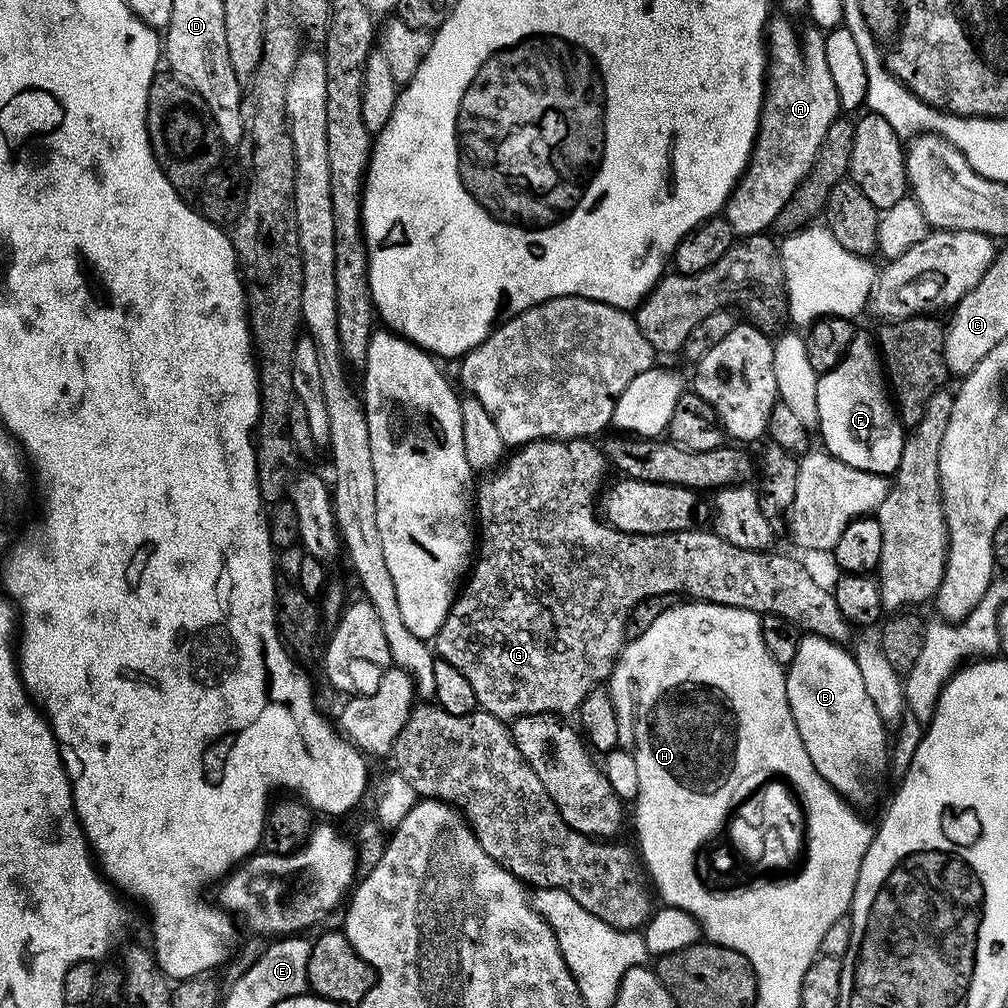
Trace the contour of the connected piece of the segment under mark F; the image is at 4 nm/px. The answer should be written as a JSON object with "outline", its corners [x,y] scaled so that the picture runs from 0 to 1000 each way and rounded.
{"outline":[[[857,327],[850,328],[831,363],[827,363],[813,374],[810,420],[812,430],[813,429],[814,435],[817,436],[816,443],[827,454],[839,458],[839,462],[847,462],[851,466],[859,466],[872,472],[881,472],[893,463],[899,426],[893,419],[879,380],[879,370],[875,364],[870,338],[866,334],[864,337]]]}

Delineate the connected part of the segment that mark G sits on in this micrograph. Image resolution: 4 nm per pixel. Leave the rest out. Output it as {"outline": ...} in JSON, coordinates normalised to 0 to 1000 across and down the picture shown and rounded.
{"outline":[[[586,436],[531,437],[525,440],[517,440],[497,459],[495,464],[487,470],[481,471],[477,475],[480,476],[477,480],[475,477],[470,488],[470,504],[474,509],[474,547],[471,549],[470,559],[467,561],[462,578],[455,584],[448,603],[444,606],[441,619],[432,631],[431,647],[436,654],[446,657],[446,661],[450,661],[450,665],[456,666],[465,675],[472,689],[472,697],[479,705],[490,708],[501,716],[507,716],[513,710],[525,710],[539,706],[555,708],[560,712],[563,712],[566,706],[567,709],[574,707],[581,688],[585,688],[585,685],[596,682],[606,672],[611,652],[614,651],[615,644],[621,638],[623,612],[627,610],[632,601],[653,589],[674,589],[676,587],[679,590],[676,592],[686,593],[690,597],[739,603],[759,611],[775,611],[784,616],[795,628],[803,631],[814,631],[830,637],[837,637],[837,634],[840,633],[843,620],[831,605],[829,594],[825,592],[824,586],[820,582],[817,584],[786,552],[773,552],[770,546],[760,548],[749,548],[746,544],[736,546],[736,542],[726,542],[712,529],[707,526],[697,528],[693,522],[688,522],[679,528],[662,528],[648,532],[615,528],[607,523],[593,511],[593,493],[597,487],[597,481],[600,479],[599,471],[602,468],[605,468],[605,461],[603,455],[599,453],[599,445]]]}

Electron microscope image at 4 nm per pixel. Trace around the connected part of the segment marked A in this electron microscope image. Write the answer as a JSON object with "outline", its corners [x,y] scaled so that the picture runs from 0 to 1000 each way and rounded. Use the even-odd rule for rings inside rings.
{"outline":[[[763,19],[760,25],[760,86],[758,103],[754,106],[754,128],[750,130],[750,141],[746,144],[746,155],[742,165],[730,182],[730,187],[722,194],[722,201],[716,207],[719,218],[724,220],[731,235],[752,234],[767,225],[773,210],[784,200],[790,188],[801,177],[802,170],[808,165],[813,147],[819,137],[824,123],[834,114],[835,108],[827,77],[823,77],[823,65],[819,63],[818,33],[809,26],[802,26],[798,41],[786,29],[787,21]]]}

